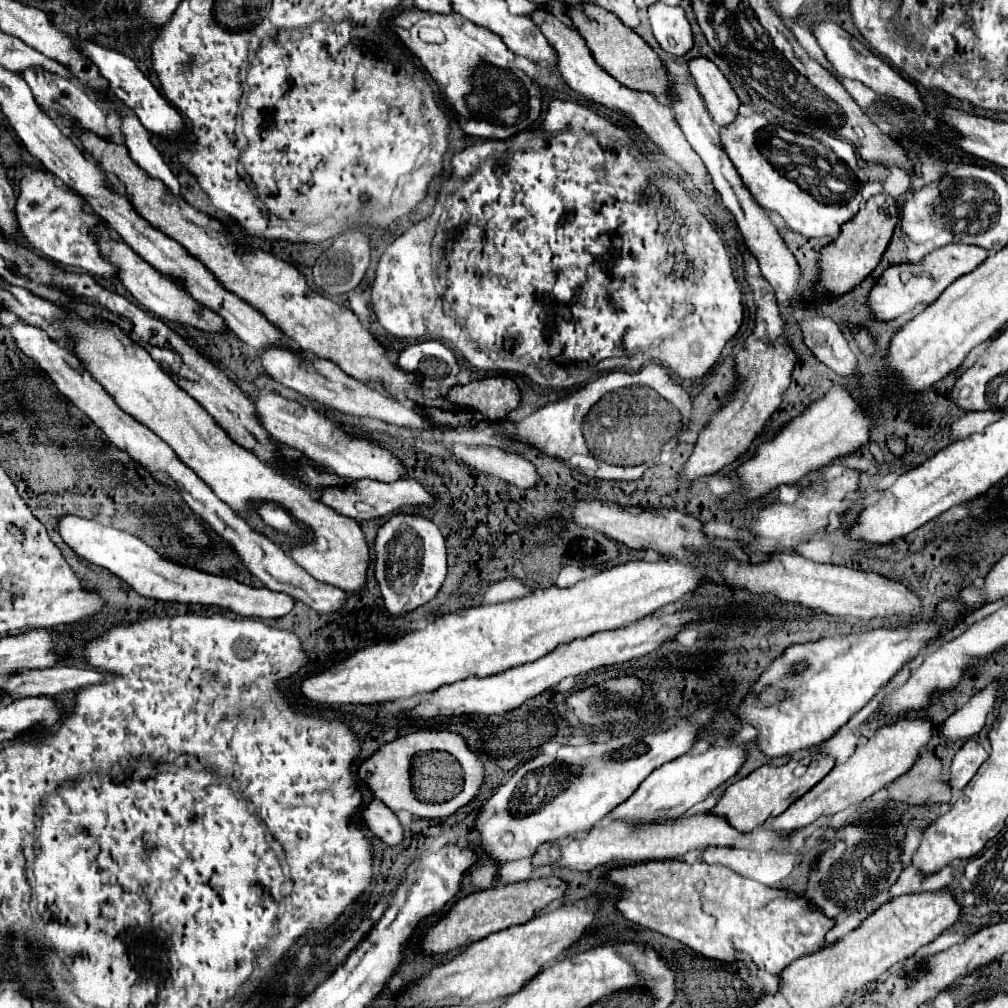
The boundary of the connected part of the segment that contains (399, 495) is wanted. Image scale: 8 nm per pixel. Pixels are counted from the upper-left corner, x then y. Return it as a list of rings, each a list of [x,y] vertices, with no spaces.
[[[403,478],[403,480],[397,480],[395,484],[383,484],[379,480],[351,480],[351,484],[355,484],[355,488],[335,488],[335,492],[319,492],[319,500],[355,520],[381,518],[381,516],[393,514],[401,506],[419,506],[419,504],[433,502],[433,498],[415,480]]]

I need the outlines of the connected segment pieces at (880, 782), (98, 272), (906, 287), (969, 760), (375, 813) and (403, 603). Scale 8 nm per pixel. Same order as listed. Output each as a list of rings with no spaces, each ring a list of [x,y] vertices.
[[[901,718],[895,724],[879,728],[873,738],[869,738],[869,740],[861,738],[853,756],[847,762],[837,764],[823,778],[823,782],[815,784],[809,792],[805,792],[799,800],[795,800],[783,814],[775,816],[771,820],[771,828],[775,832],[791,834],[791,832],[797,832],[799,828],[805,828],[807,824],[815,822],[817,818],[835,816],[837,812],[863,802],[865,798],[869,798],[877,790],[885,788],[889,782],[893,782],[895,778],[899,778],[901,774],[905,774],[911,768],[911,764],[919,756],[919,750],[931,738],[931,730],[933,730],[933,724],[925,718]]]
[[[33,170],[19,184],[19,216],[17,224],[27,242],[35,252],[45,258],[87,270],[95,278],[113,278],[115,268],[105,262],[99,254],[97,244],[91,238],[91,228],[101,220],[97,214],[91,214],[85,208],[85,200],[67,186],[57,186],[55,176],[47,170]]]
[[[947,244],[943,248],[933,250],[923,260],[915,264],[897,264],[889,266],[883,276],[875,282],[867,296],[867,308],[877,322],[889,322],[903,314],[909,314],[917,304],[931,304],[939,294],[959,276],[971,272],[977,268],[985,258],[989,256],[987,250],[979,246],[967,246],[967,244]]]
[[[967,740],[955,754],[951,764],[951,788],[965,788],[967,782],[977,774],[981,764],[987,760],[987,752],[975,740]]]
[[[373,798],[361,812],[363,826],[371,830],[383,844],[399,844],[403,838],[403,828],[395,814],[377,798]]]
[[[395,514],[379,526],[375,538],[375,578],[391,616],[429,602],[439,592],[445,572],[445,540],[435,522],[421,514]]]

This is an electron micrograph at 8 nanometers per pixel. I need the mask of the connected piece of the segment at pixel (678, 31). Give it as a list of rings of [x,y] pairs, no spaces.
[[[657,2],[647,10],[647,16],[653,36],[665,52],[673,56],[683,56],[691,50],[691,26],[681,6],[667,6],[663,2]]]

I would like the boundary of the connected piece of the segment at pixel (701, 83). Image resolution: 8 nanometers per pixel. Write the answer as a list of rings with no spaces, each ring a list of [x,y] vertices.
[[[691,58],[689,60],[689,72],[695,80],[695,86],[699,94],[705,100],[705,106],[717,126],[731,124],[737,116],[739,98],[729,86],[727,78],[721,74],[721,70],[709,60],[709,58]]]

